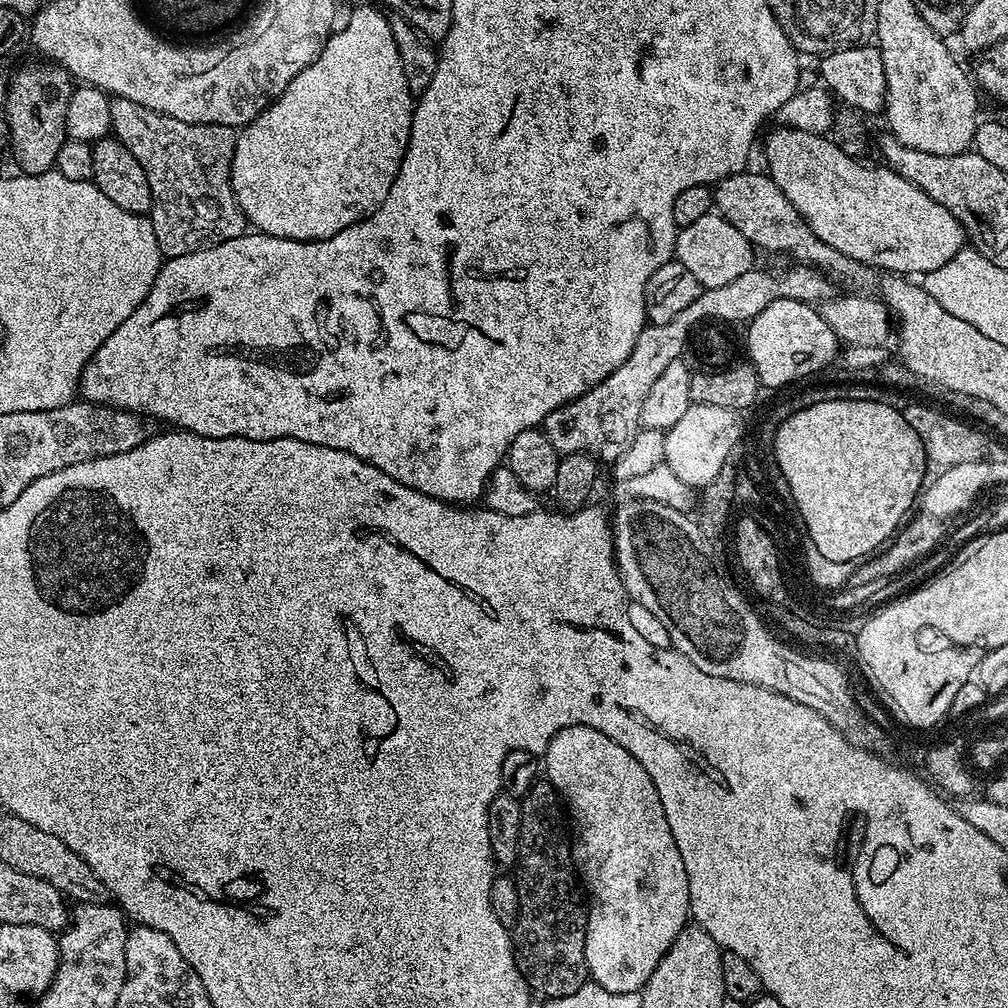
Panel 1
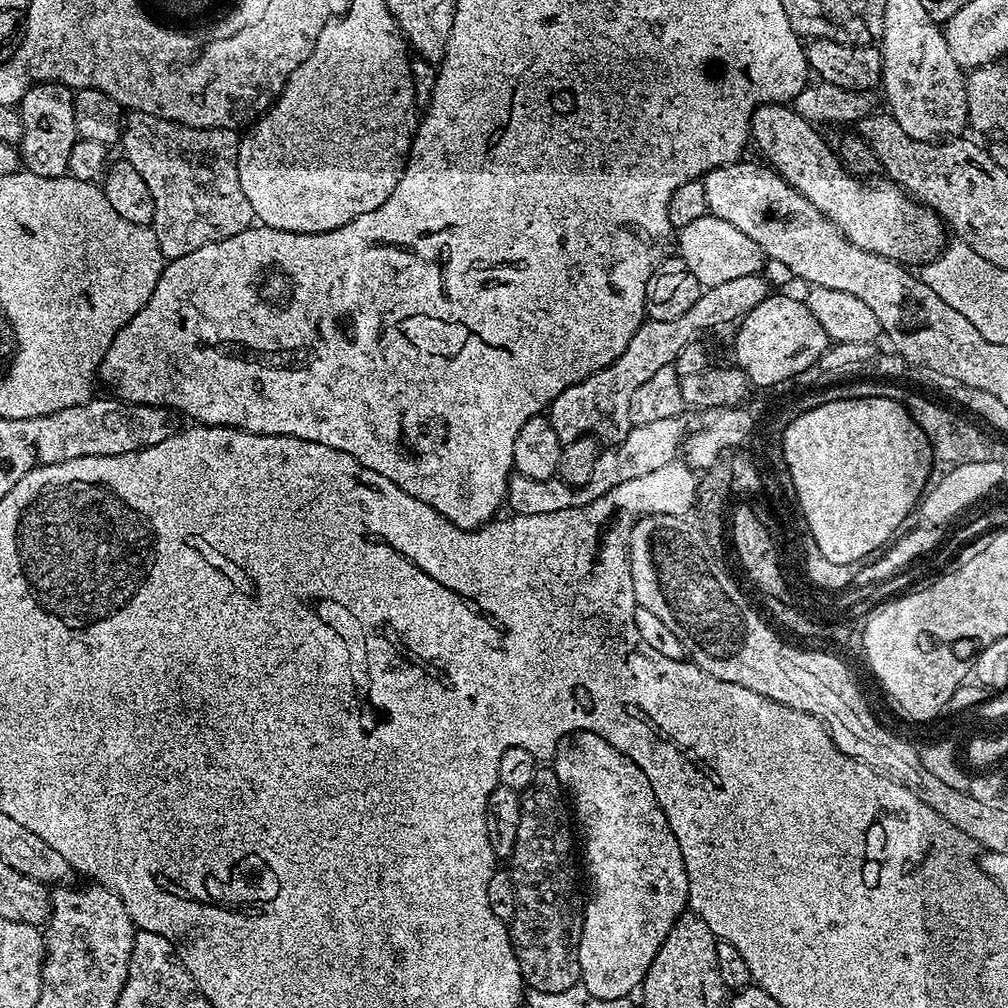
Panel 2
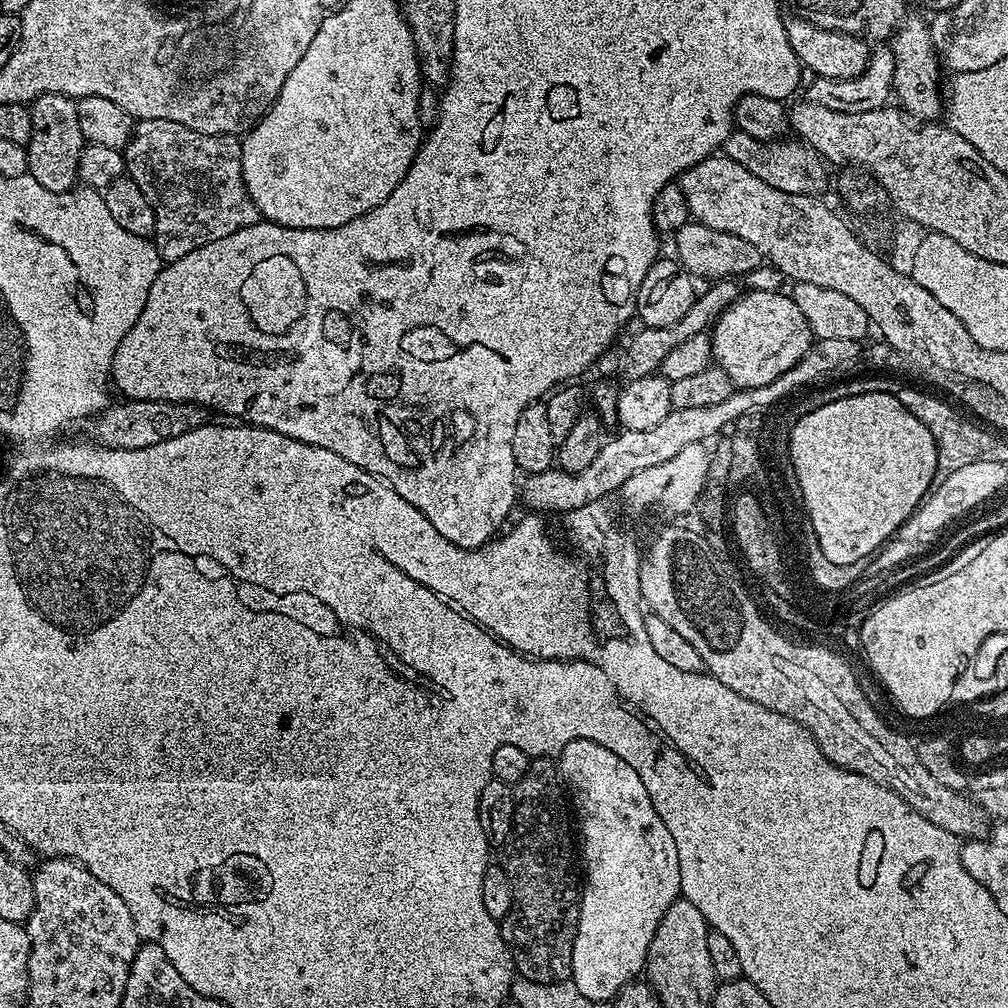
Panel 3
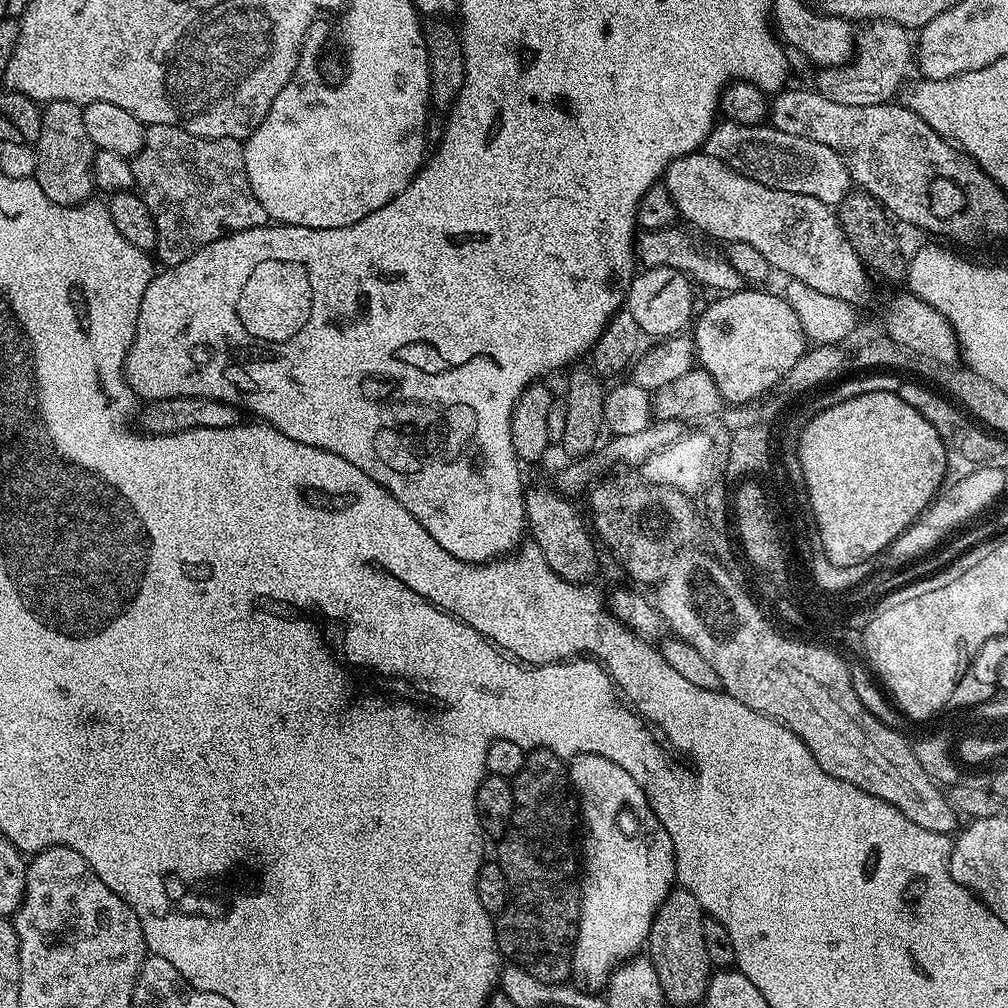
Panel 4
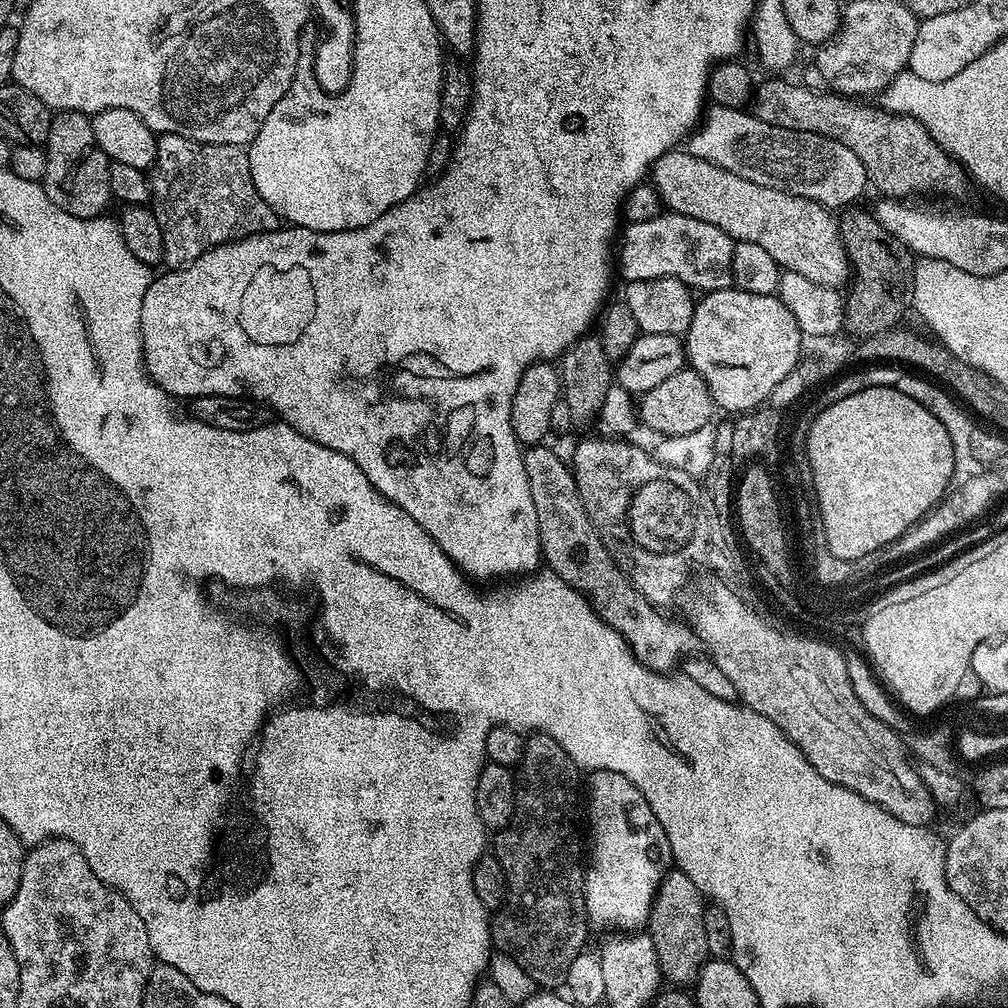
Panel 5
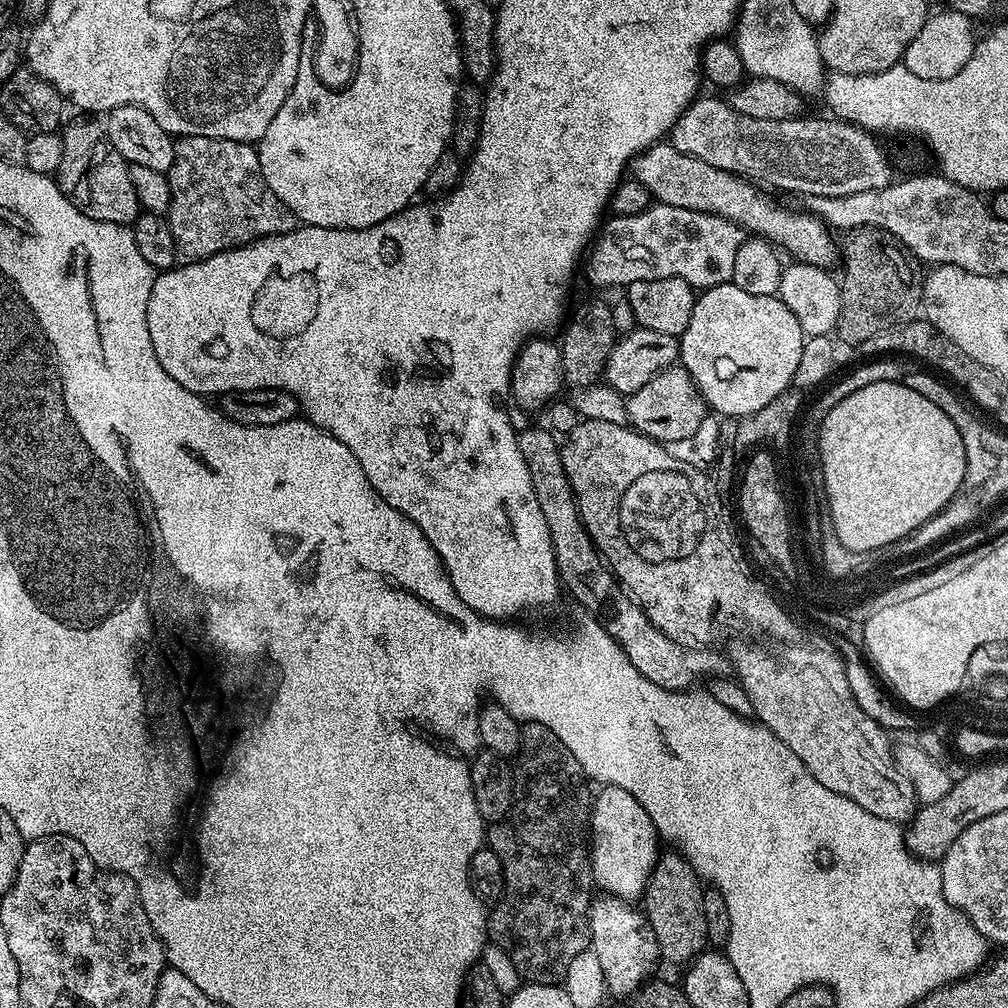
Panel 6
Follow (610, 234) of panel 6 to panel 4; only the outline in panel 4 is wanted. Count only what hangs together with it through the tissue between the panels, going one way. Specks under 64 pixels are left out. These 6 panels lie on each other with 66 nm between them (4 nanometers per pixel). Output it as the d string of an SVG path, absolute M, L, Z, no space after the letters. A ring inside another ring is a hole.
M673 226L671 228L658 228L653 232L644 230L639 233L635 250L637 261L644 268L673 268L684 273L689 280L697 285L705 284L708 288L713 288L713 293L727 294L737 291L741 278L730 266L727 255L720 252L711 243L703 244L701 237L695 231L684 226Z

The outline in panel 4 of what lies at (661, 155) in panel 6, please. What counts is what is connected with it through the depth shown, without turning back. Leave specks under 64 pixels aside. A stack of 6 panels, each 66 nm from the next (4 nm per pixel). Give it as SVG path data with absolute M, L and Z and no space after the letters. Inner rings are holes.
M703 150L691 152L670 162L670 166L664 171L662 183L674 198L679 219L689 220L684 222L699 233L706 232L713 236L710 237L713 241L746 242L746 246L754 246L754 250L758 250L758 254L766 258L769 269L776 271L777 268L778 271L785 272L785 277L806 282L806 286L818 290L821 294L830 294L833 298L842 298L849 302L857 302L856 300L867 294L870 277L868 268L847 240L837 213L818 198L810 198L806 194L790 194L786 190L774 190L734 170L726 162Z

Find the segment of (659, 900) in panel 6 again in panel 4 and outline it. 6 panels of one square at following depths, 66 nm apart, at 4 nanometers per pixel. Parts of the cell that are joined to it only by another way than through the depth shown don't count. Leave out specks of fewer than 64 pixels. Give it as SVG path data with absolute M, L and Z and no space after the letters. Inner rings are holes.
M674 890L662 902L650 926L646 952L652 958L652 965L658 970L658 982L662 982L664 998L669 1005L699 1005L704 999L710 975L706 942L702 942L705 915L694 894Z

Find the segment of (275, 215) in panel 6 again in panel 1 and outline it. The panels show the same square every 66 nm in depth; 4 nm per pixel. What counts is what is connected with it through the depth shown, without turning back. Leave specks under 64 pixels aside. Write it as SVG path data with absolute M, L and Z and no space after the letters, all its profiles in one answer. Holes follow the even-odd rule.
M118 95L110 99L110 122L115 139L122 141L126 150L142 162L142 170L146 170L146 182L150 182L153 198L150 219L158 246L165 257L185 256L194 250L244 235L244 211L236 204L232 189L232 159L237 138L233 129L218 126L215 122L178 122L178 118L138 106L138 102L130 102L130 98Z

